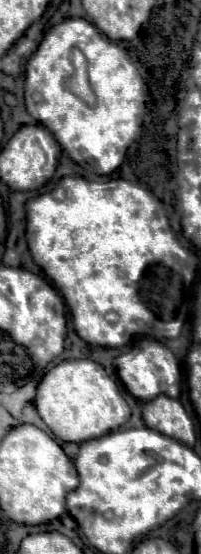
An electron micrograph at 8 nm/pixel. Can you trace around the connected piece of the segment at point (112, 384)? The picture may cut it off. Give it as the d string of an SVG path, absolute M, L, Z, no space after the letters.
M65 360L51 368L37 386L35 408L47 428L63 442L85 442L123 426L131 410L115 380L93 360Z

